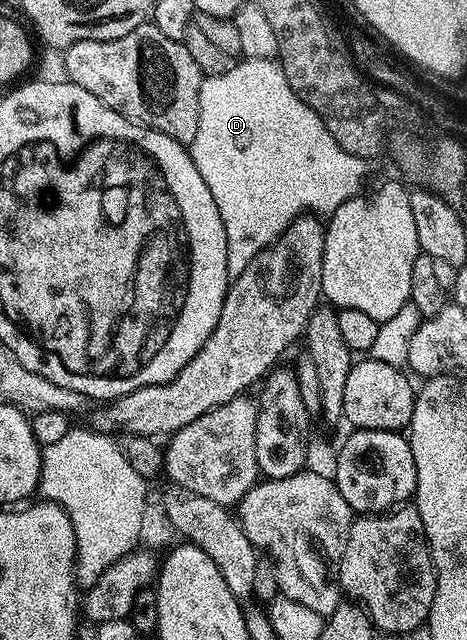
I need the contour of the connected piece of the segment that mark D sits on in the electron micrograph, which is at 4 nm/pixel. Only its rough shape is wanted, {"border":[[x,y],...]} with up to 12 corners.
{"border":[[269,58],[204,77],[191,159],[241,276],[363,186]]}

